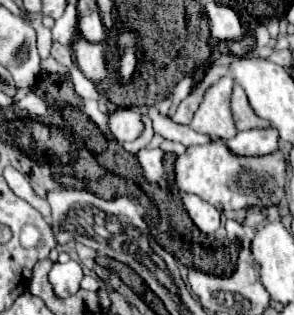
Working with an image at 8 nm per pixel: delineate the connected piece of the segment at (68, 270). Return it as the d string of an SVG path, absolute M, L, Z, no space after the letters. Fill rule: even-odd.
M70 260L66 264L56 262L48 274L48 280L52 284L54 296L56 298L68 298L80 290L80 280L82 280L82 268L78 262Z

